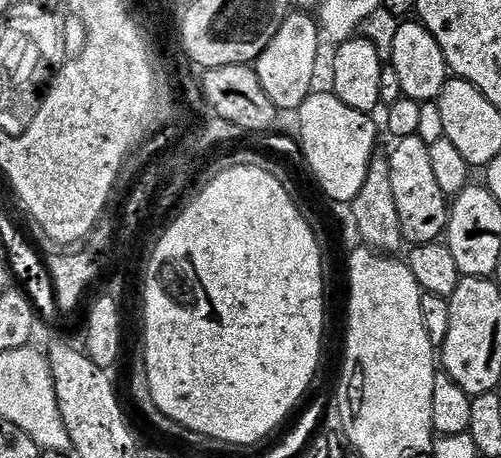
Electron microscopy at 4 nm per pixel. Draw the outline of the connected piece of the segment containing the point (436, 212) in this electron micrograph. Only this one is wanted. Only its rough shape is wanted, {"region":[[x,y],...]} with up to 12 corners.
{"region":[[404,137],[388,151],[407,244],[443,238],[448,197],[430,145]]}

